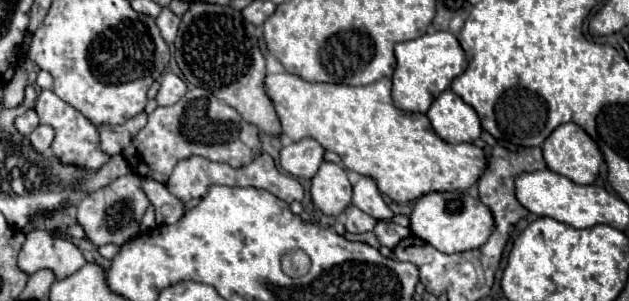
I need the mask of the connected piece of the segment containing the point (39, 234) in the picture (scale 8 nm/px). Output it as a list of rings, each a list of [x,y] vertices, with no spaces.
[[[33,230],[27,234],[17,266],[25,274],[35,274],[37,270],[47,268],[57,280],[61,280],[85,266],[85,258],[69,238],[53,236],[53,232],[45,230]]]

